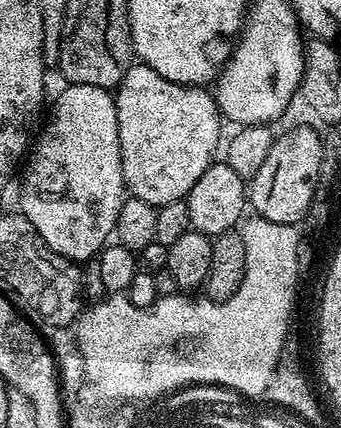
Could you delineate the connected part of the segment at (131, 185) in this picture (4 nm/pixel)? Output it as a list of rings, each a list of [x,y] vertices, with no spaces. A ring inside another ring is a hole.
[[[142,63],[132,64],[113,96],[126,192],[156,207],[184,200],[220,152],[221,114],[214,96],[197,85],[173,83]]]

